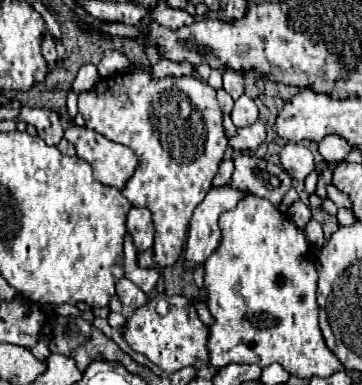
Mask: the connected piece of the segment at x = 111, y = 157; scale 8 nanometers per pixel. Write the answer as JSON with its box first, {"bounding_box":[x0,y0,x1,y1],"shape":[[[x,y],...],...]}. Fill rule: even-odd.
{"bounding_box":[65,125,135,189],"shape":[[[73,125],[65,131],[65,139],[75,145],[77,157],[91,163],[95,179],[103,185],[121,189],[127,183],[127,179],[135,173],[135,153],[125,145],[109,141],[97,131]]]}

